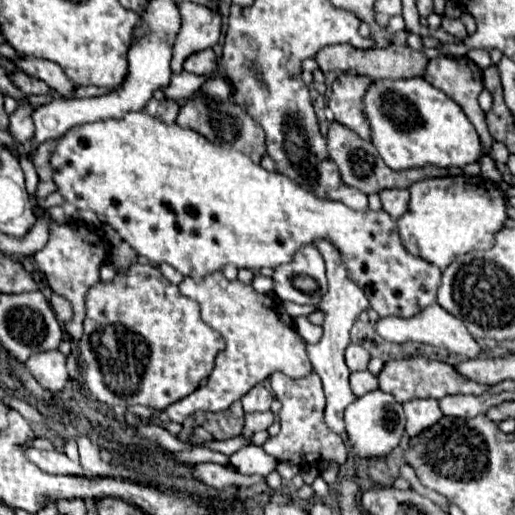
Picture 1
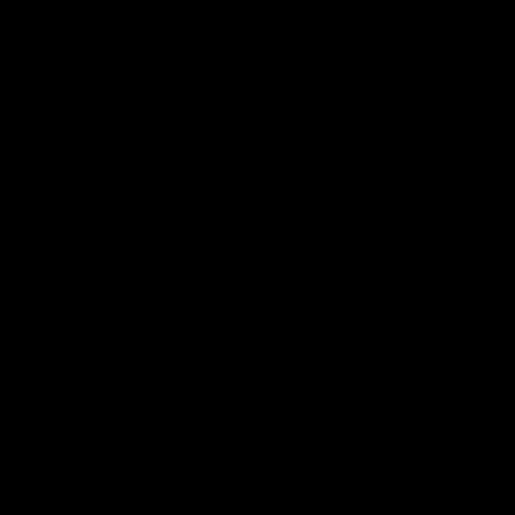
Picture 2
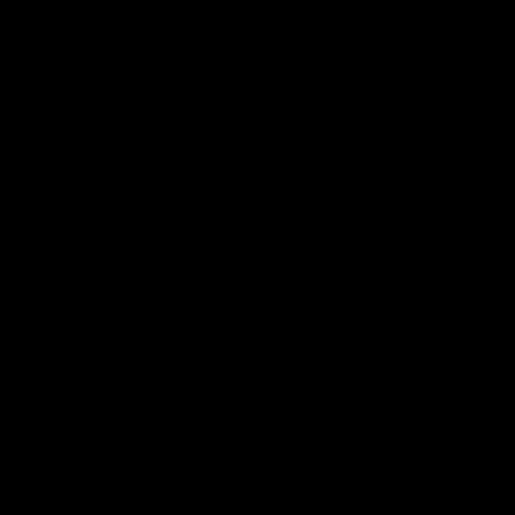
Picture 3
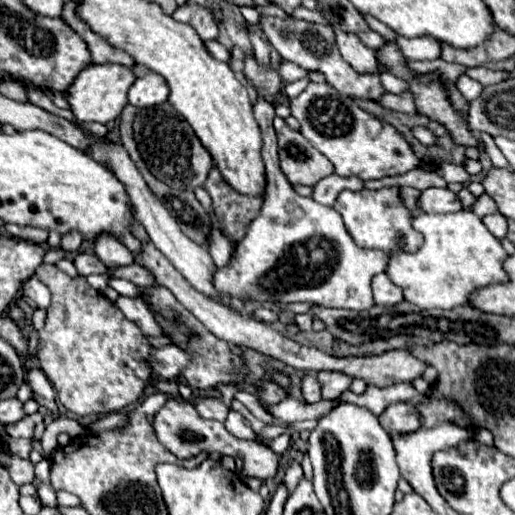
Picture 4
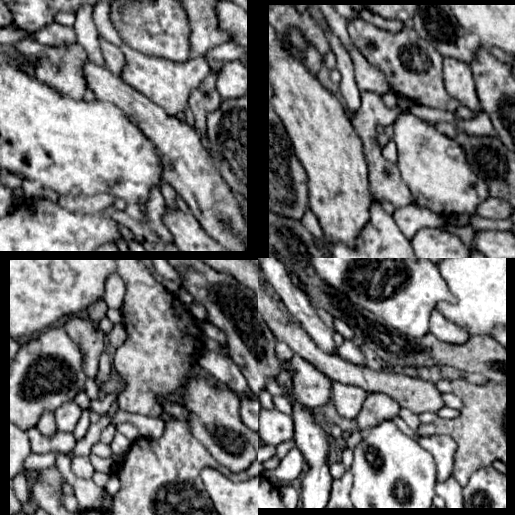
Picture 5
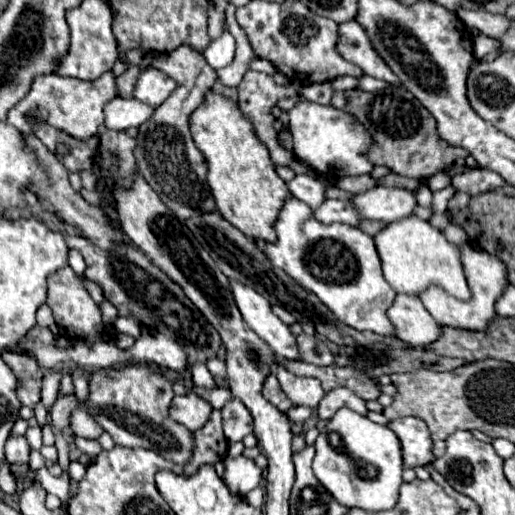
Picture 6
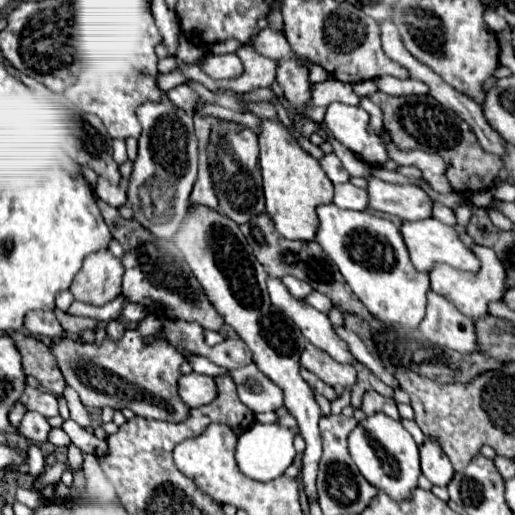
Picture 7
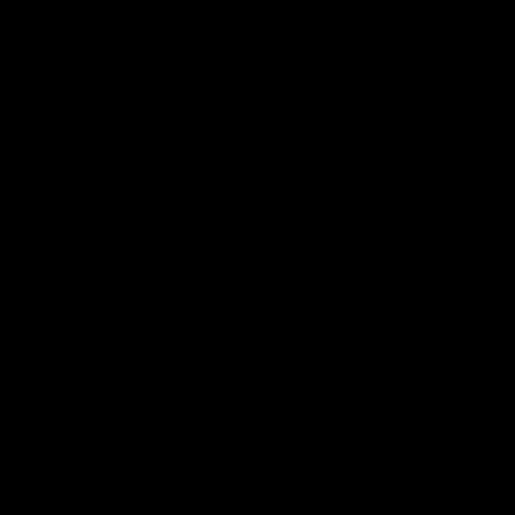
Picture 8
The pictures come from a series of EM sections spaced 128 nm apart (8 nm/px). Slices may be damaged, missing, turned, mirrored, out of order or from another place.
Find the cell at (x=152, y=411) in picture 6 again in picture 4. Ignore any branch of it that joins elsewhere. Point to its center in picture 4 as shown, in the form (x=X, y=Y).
(x=183, y=431)

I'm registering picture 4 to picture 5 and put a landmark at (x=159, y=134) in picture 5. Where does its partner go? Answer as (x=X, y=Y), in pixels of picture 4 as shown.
(x=91, y=154)

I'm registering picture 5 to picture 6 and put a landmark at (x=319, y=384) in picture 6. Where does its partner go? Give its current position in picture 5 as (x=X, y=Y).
(x=365, y=398)

